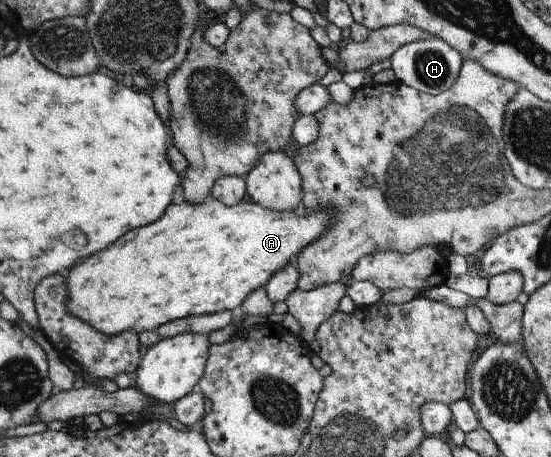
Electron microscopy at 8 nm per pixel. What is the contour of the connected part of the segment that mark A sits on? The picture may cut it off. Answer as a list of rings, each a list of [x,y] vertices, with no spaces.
[[[210,194],[203,203],[199,205],[191,205],[191,203],[183,202],[181,205],[175,205],[172,203],[168,207],[169,213],[165,213],[161,217],[161,221],[155,221],[153,225],[145,225],[141,229],[133,229],[133,233],[127,233],[125,237],[121,237],[121,241],[113,243],[109,249],[101,251],[101,253],[95,253],[93,257],[89,257],[87,261],[83,261],[79,267],[73,266],[69,271],[65,273],[65,285],[67,285],[67,309],[71,315],[79,317],[81,321],[89,323],[93,329],[103,333],[103,335],[109,335],[109,337],[115,337],[115,335],[121,335],[125,333],[125,329],[133,329],[135,333],[143,331],[153,331],[169,323],[171,321],[180,320],[181,318],[195,317],[201,315],[212,315],[220,313],[221,311],[239,310],[243,299],[253,291],[253,289],[259,289],[264,287],[267,281],[283,267],[287,267],[290,262],[295,260],[295,257],[304,249],[317,241],[329,227],[331,223],[335,221],[335,209],[333,207],[323,207],[323,209],[317,209],[317,213],[304,213],[304,209],[299,211],[273,211],[271,209],[265,209],[253,201],[241,201],[241,203],[227,206],[221,201],[215,199]]]

